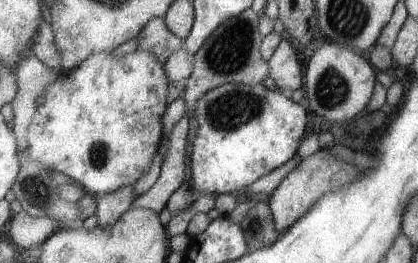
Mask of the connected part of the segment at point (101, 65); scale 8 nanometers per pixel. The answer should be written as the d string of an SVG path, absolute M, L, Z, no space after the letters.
M137 49L124 57L120 57L120 59L116 53L107 51L96 52L88 56L86 60L81 61L76 67L70 68L62 75L60 74L59 78L45 89L43 95L46 100L32 116L25 137L25 145L29 151L29 158L41 163L50 171L60 171L60 173L72 177L76 183L86 189L87 193L93 194L96 197L100 197L108 192L114 192L124 186L134 185L144 171L149 168L152 162L152 155L154 155L156 149L158 149L158 143L160 143L160 137L162 137L162 115L164 115L166 103L168 103L166 98L169 83L170 81L162 62L153 53Z

